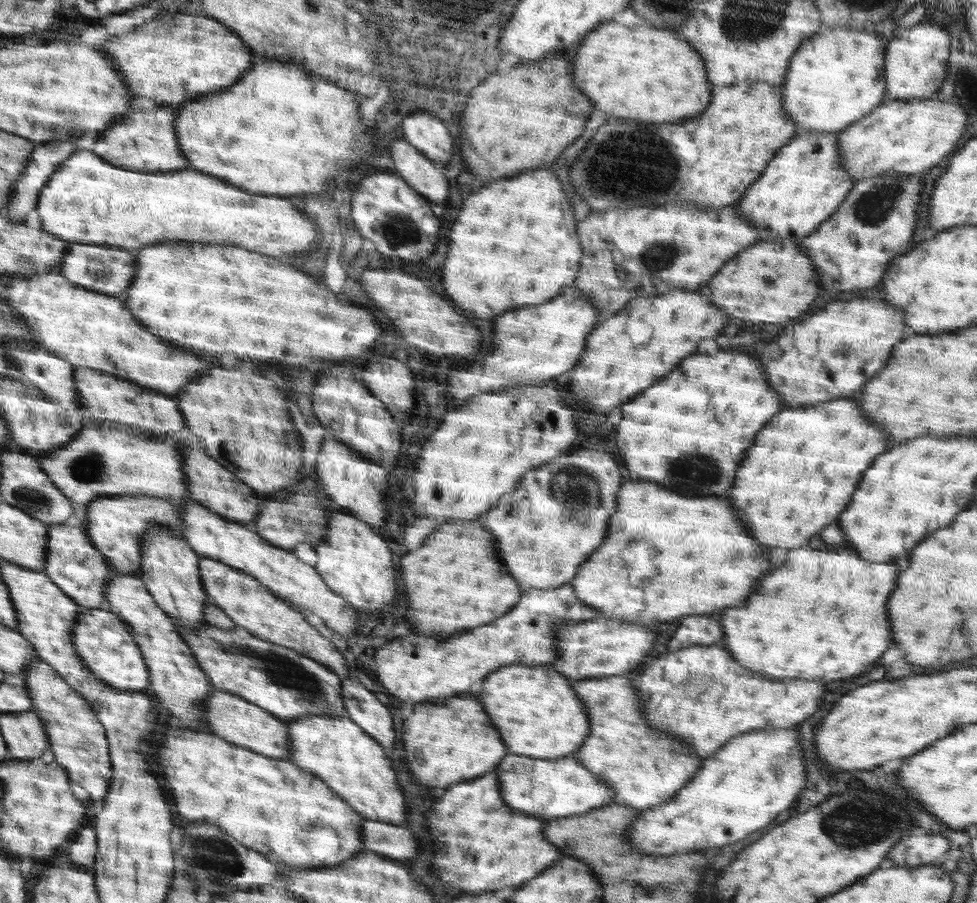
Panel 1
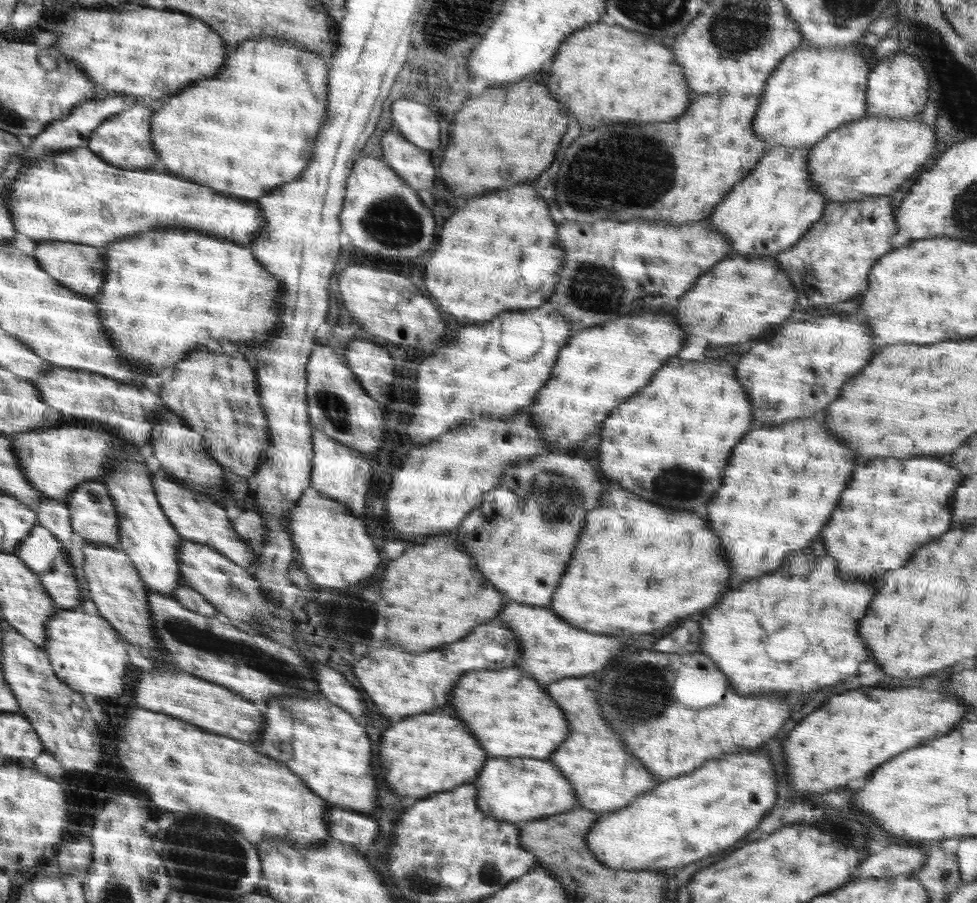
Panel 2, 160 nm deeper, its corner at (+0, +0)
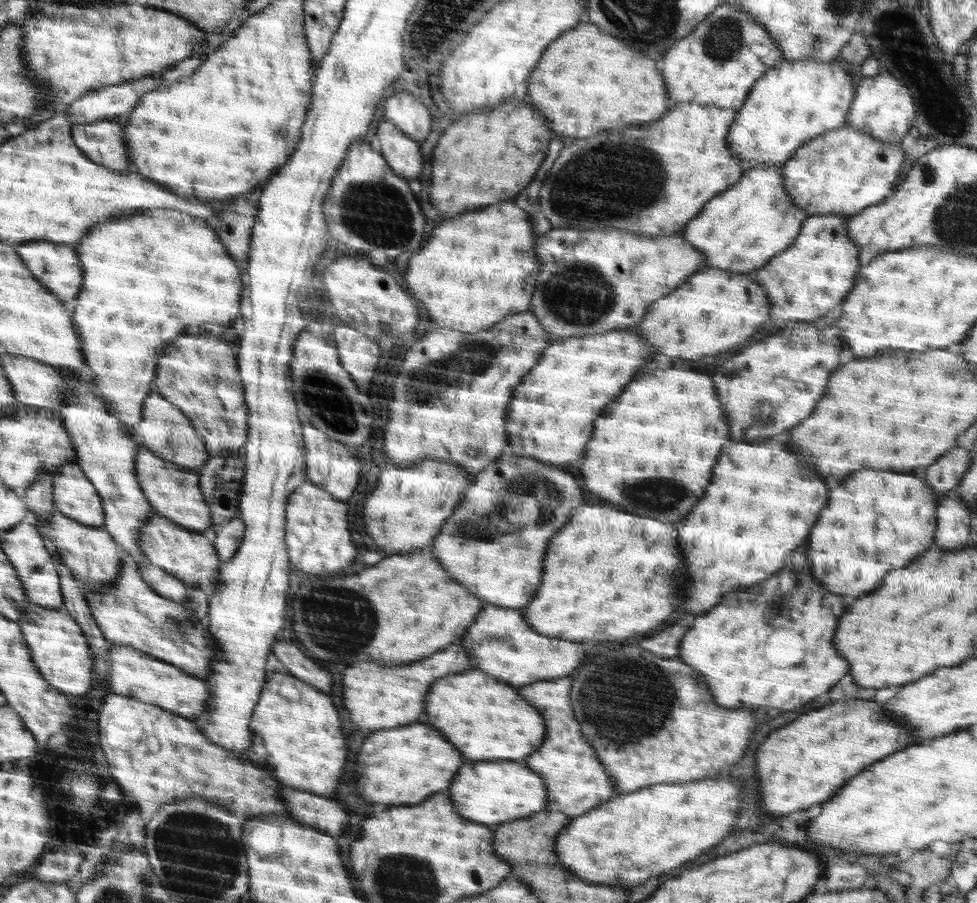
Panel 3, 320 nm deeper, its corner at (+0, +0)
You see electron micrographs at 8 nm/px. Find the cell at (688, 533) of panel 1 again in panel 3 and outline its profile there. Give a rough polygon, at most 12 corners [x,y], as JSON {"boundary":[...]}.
{"boundary":[[595,501],[521,609],[544,637],[624,640],[680,606],[677,525]]}

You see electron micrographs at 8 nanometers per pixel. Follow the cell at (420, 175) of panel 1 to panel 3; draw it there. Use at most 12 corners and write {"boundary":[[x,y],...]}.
{"boundary":[[381,118],[375,146],[398,175],[418,178],[418,142]]}

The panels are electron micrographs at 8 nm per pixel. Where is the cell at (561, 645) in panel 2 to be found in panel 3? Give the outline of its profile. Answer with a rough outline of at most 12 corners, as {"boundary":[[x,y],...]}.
{"boundary":[[490,603],[461,638],[470,669],[516,687],[570,676],[580,644]]}

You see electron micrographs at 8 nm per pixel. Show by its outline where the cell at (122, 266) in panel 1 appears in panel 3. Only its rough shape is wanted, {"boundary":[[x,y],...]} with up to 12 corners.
{"boundary":[[75,245],[16,247],[38,282],[72,305],[82,269]]}

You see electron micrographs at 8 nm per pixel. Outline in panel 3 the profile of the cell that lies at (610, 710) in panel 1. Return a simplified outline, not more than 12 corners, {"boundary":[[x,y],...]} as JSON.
{"boundary":[[570,678],[517,692],[546,714],[546,746],[524,760],[545,808],[577,817],[620,794],[584,742]]}

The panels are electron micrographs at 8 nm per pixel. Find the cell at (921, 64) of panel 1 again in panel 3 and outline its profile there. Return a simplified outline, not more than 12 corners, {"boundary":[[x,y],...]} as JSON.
{"boundary":[[885,71],[858,80],[845,125],[889,144],[916,118]]}

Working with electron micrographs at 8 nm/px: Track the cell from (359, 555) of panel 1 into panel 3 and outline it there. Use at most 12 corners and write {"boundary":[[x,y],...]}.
{"boundary":[[311,482],[290,496],[285,542],[300,572],[352,564],[348,506]]}

